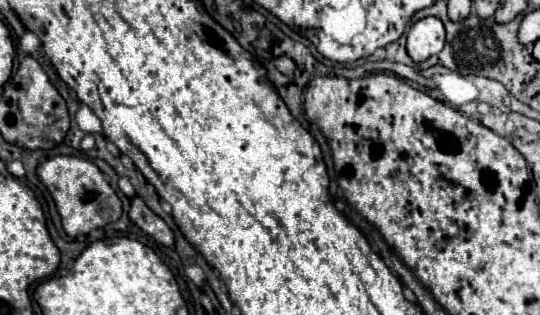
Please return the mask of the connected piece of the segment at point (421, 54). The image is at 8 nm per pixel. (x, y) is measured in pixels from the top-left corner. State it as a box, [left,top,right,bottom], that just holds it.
[407,17,445,63]

